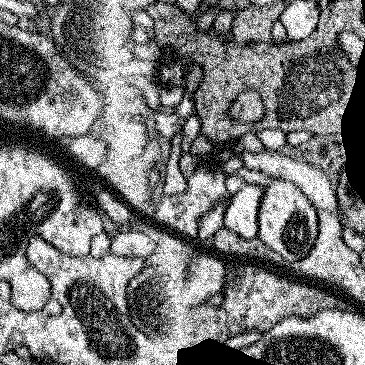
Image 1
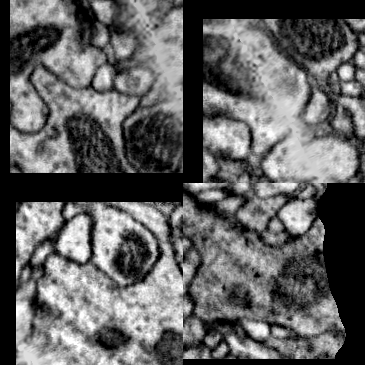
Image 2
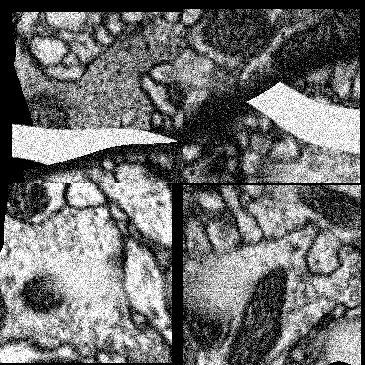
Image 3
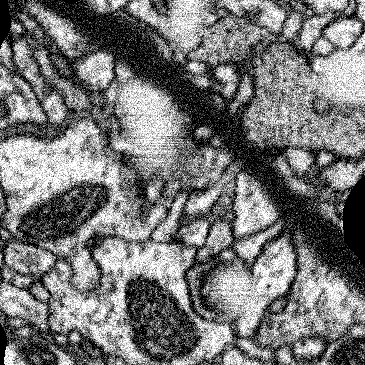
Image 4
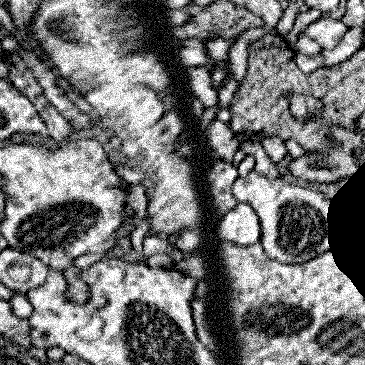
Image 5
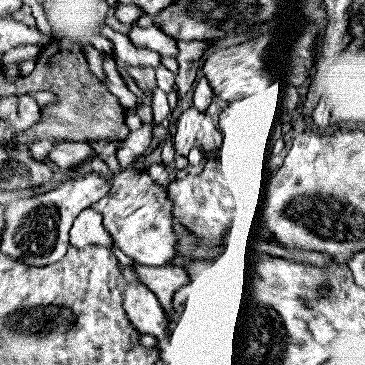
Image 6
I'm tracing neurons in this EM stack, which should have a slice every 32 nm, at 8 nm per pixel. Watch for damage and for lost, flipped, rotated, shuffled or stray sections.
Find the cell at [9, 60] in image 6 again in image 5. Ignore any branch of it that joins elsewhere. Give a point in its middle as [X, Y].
[308, 47]

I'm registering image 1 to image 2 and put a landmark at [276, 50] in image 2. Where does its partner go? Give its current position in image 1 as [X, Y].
[61, 58]

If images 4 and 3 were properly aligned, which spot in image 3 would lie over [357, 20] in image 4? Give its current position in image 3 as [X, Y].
[38, 39]

